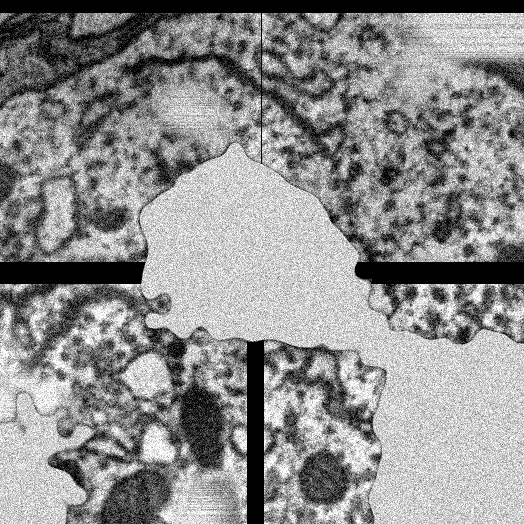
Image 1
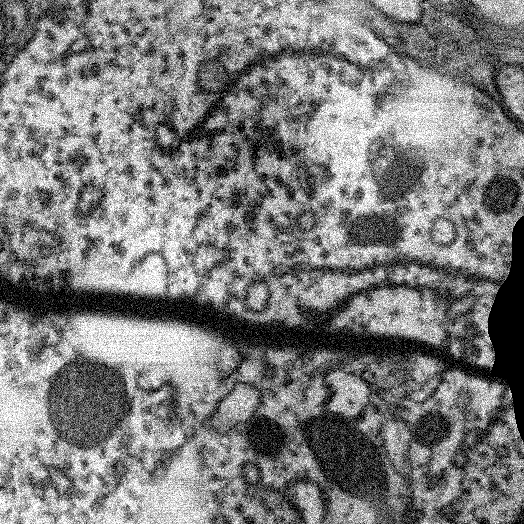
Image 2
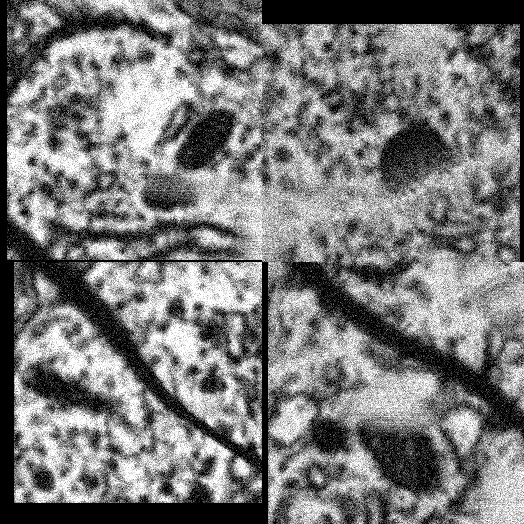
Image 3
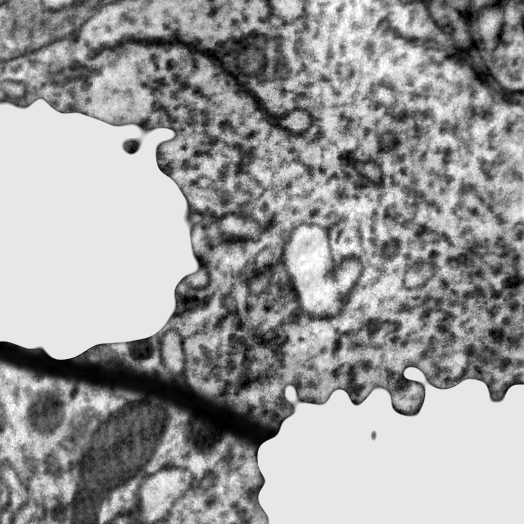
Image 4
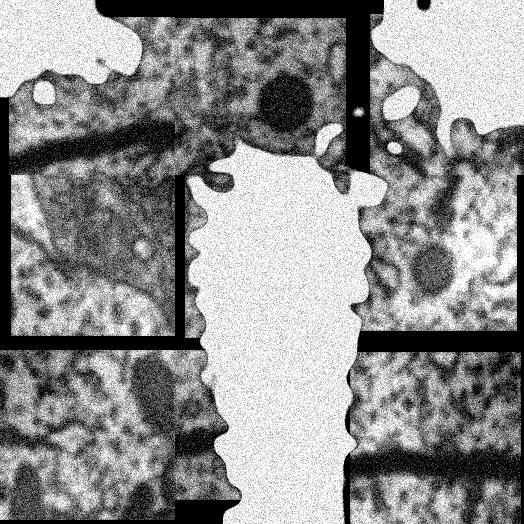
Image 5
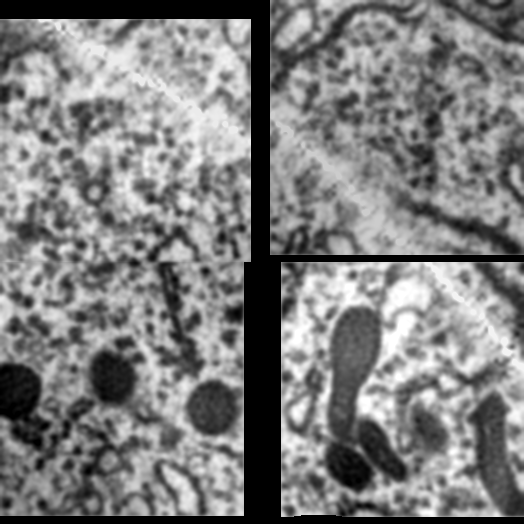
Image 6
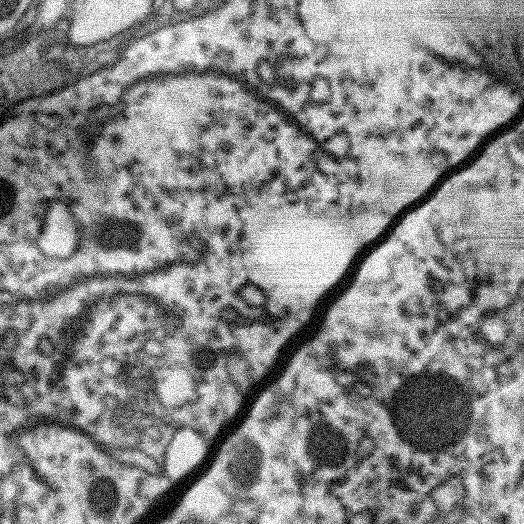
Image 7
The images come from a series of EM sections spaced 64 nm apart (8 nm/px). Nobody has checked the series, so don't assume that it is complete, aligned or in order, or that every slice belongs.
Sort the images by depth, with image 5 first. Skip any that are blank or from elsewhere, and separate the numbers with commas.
5, 6, 1, 7, 4, 2, 3

